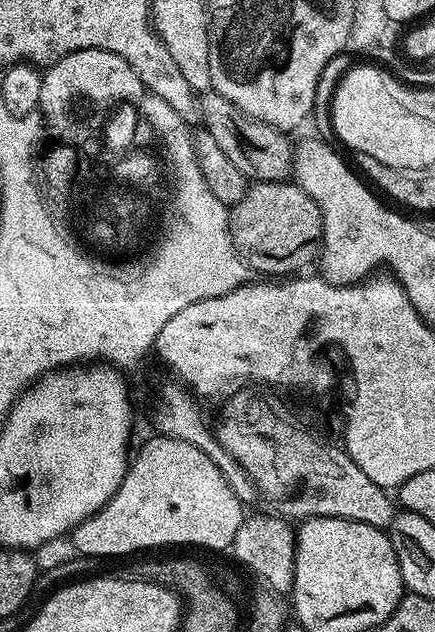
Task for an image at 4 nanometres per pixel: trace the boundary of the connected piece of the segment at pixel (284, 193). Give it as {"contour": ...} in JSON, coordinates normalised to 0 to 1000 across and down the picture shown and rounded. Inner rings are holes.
{"contour":[[[591,286],[570,297],[568,305],[543,324],[529,326],[531,377],[540,399],[559,415],[595,435],[678,435],[703,419],[722,421],[738,400],[743,378],[743,342],[729,321],[690,293],[655,286]]]}

